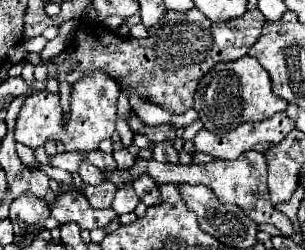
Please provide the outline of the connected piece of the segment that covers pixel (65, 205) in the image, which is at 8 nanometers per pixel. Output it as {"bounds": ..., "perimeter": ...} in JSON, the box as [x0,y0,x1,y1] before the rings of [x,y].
{"bounds":[48,190,118,230],"perimeter":[[[80,190],[58,194],[56,200],[48,206],[50,206],[50,216],[56,218],[56,222],[60,224],[76,222],[80,228],[86,228],[86,230],[102,228],[118,218],[118,214],[112,208],[108,210],[92,208]]]}

